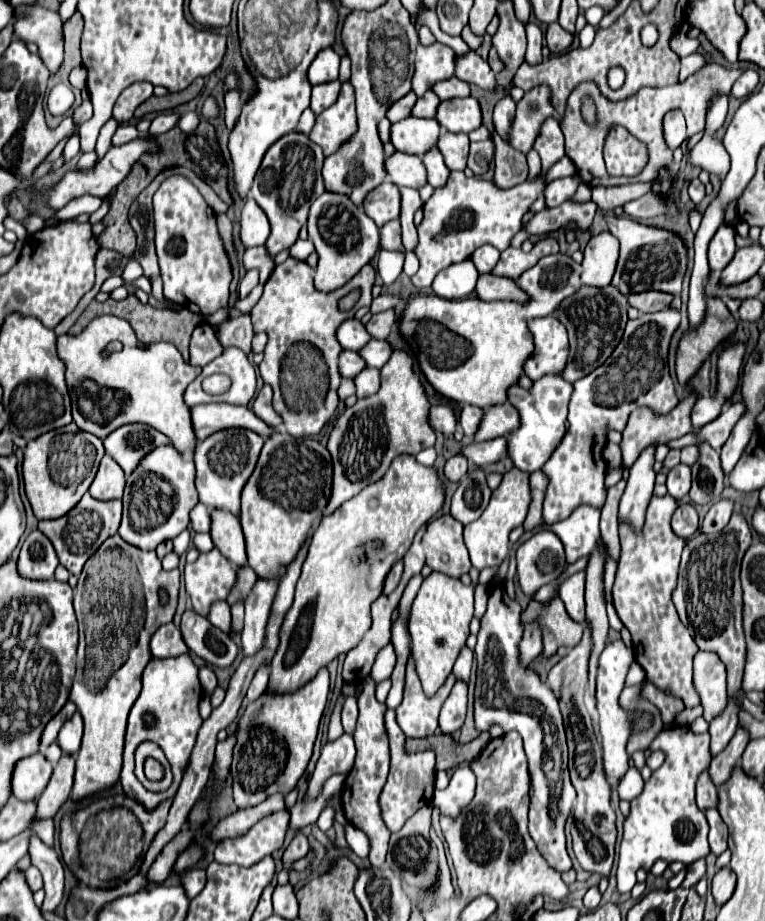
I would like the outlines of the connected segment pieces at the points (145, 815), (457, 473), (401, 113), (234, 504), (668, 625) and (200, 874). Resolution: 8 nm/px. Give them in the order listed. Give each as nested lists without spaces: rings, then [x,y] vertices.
[[[165,800],[165,802],[161,802],[153,812],[147,812],[141,804],[135,804],[135,818],[141,818],[143,828],[145,828],[147,834],[149,834],[149,836],[147,836],[147,842],[149,842],[149,844],[151,844],[153,836],[165,826],[169,806],[171,806],[171,800]]]
[[[461,454],[453,456],[447,460],[445,464],[445,478],[451,482],[459,482],[467,472],[467,458],[463,458]]]
[[[409,92],[407,96],[403,96],[399,102],[395,102],[391,108],[389,108],[389,112],[387,112],[387,118],[391,120],[391,122],[399,122],[399,118],[407,118],[407,116],[411,116],[411,106],[415,106],[415,94],[413,92]]]
[[[231,428],[231,430],[215,432],[213,436],[197,444],[195,448],[197,480],[195,482],[199,490],[199,500],[207,508],[219,508],[239,516],[239,496],[243,492],[243,486],[247,484],[247,478],[251,478],[255,470],[255,462],[259,458],[263,442],[265,440],[251,430]]]
[[[665,496],[651,498],[647,506],[647,518],[643,530],[631,530],[631,526],[619,526],[621,536],[621,560],[613,584],[613,604],[621,622],[633,636],[635,660],[645,670],[647,680],[663,692],[671,692],[683,700],[685,706],[693,708],[699,704],[699,696],[691,684],[691,660],[699,650],[695,638],[687,634],[687,626],[679,622],[679,614],[671,600],[675,582],[679,576],[681,552],[687,542],[671,530],[671,516],[679,502]]]
[[[193,868],[183,874],[183,888],[189,898],[195,898],[203,890],[205,884],[207,884],[207,874],[201,868]]]

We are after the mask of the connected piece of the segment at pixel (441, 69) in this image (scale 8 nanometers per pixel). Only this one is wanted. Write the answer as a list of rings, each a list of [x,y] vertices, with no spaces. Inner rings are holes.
[[[433,44],[419,46],[415,56],[415,76],[413,76],[413,92],[423,96],[431,86],[439,80],[447,80],[455,74],[455,52],[449,46]]]

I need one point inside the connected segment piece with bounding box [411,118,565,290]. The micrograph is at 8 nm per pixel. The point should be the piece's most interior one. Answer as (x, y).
(466, 213)

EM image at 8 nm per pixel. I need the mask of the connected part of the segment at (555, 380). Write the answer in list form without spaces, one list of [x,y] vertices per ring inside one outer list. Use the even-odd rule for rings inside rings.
[[[543,376],[541,380],[533,382],[531,390],[523,390],[521,386],[513,386],[509,390],[509,402],[519,410],[521,414],[521,426],[509,434],[509,458],[513,464],[523,472],[537,472],[545,466],[545,462],[551,458],[559,442],[565,434],[565,422],[567,422],[567,406],[571,400],[573,384],[559,378],[559,376]]]

